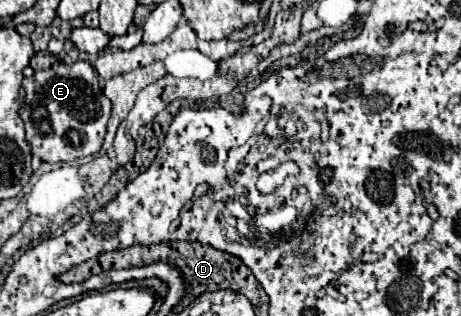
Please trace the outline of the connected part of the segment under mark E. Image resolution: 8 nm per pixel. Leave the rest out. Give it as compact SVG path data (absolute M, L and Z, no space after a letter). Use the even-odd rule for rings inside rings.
M86 60L74 64L60 62L50 70L36 72L32 78L24 78L22 98L26 106L20 108L20 116L26 126L26 140L32 148L32 156L40 158L42 162L70 162L82 156L92 156L102 148L112 104L102 94L102 88L98 84L98 72Z

